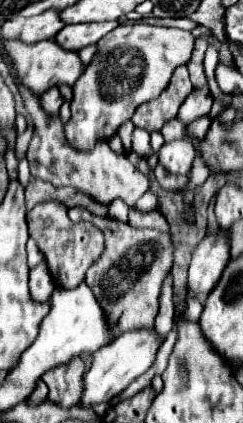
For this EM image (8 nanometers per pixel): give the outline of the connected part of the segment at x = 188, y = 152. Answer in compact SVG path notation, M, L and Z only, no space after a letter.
M173 140L161 146L159 164L171 174L189 174L195 158L195 148L187 140Z

